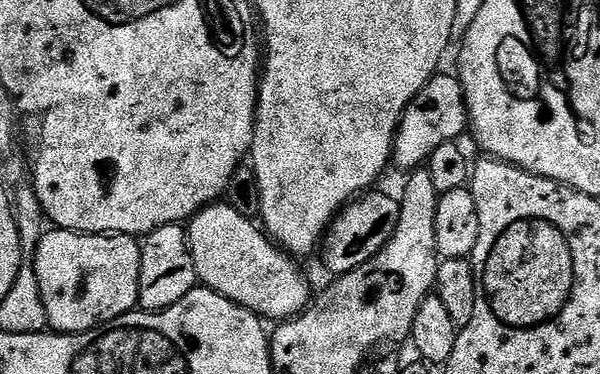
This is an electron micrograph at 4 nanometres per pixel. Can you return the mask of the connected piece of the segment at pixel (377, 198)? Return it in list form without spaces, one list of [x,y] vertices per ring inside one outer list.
[[[370,191],[346,204],[338,212],[336,220],[329,225],[329,231],[323,240],[323,249],[325,248],[325,264],[333,271],[334,277],[344,276],[346,272],[375,258],[375,254],[379,254],[379,250],[383,250],[395,234],[395,226],[399,226],[401,213],[398,197],[377,191]]]

